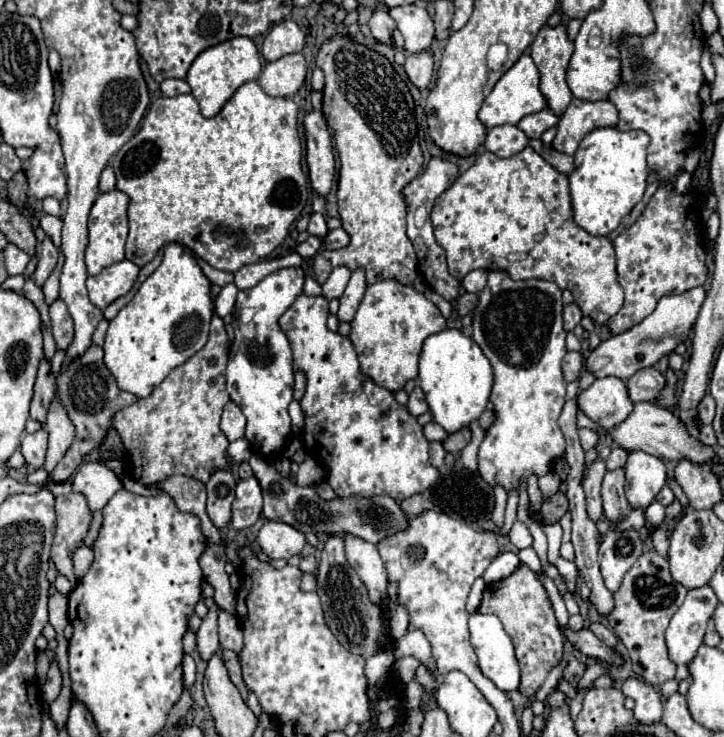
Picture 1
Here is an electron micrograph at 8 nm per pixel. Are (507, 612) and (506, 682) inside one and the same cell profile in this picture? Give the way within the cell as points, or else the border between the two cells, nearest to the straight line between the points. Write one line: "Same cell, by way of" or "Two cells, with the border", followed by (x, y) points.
Two cells, with the border (479, 610), (484, 614), (497, 615), (505, 631), (511, 637), (521, 672), (521, 684), (518, 691)

